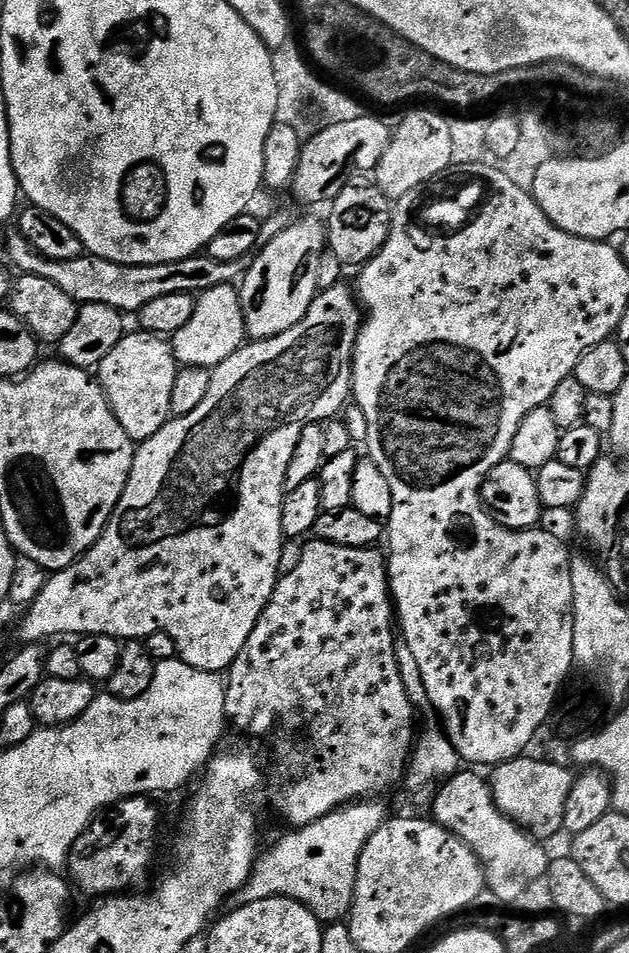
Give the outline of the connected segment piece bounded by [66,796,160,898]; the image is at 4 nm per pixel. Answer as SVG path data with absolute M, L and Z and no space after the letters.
M129 796L128 799L120 801L118 805L118 811L120 811L120 840L88 840L89 838L81 838L76 841L76 845L72 848L72 854L68 857L68 863L66 865L67 871L72 871L71 879L74 881L76 879L76 884L84 892L89 892L90 895L96 896L92 898L107 898L113 894L124 894L129 890L135 889L132 888L140 879L144 876L144 871L152 864L152 859L156 856L156 827L160 824L160 812L158 809L152 805L153 801L146 796Z

